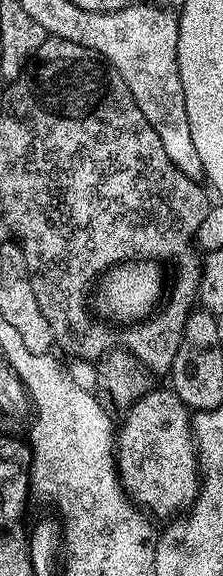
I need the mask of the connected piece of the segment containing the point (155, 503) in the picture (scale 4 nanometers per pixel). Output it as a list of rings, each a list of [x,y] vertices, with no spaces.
[[[154,387],[143,394],[124,414],[122,423],[115,433],[115,456],[117,473],[134,506],[140,507],[150,518],[165,517],[173,519],[184,514],[201,492],[201,471],[197,464],[197,443],[193,439],[193,419],[191,411],[173,393],[172,388]]]

